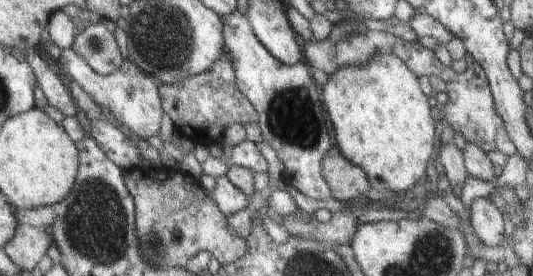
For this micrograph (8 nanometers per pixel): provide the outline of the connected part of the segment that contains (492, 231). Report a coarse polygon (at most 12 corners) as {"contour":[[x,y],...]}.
{"contour":[[479,194],[471,201],[469,223],[479,241],[501,245],[501,212]]}

